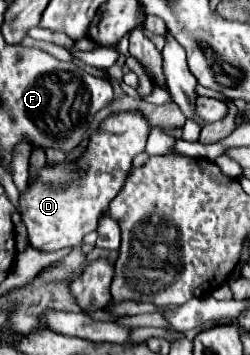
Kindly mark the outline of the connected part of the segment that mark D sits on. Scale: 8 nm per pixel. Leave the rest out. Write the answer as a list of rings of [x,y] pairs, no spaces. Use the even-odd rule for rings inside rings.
[[[139,113],[111,115],[91,135],[89,149],[79,161],[43,167],[39,177],[19,199],[31,247],[57,251],[67,245],[81,243],[89,231],[97,229],[99,215],[121,191],[133,157],[145,149],[147,135],[149,127]]]

